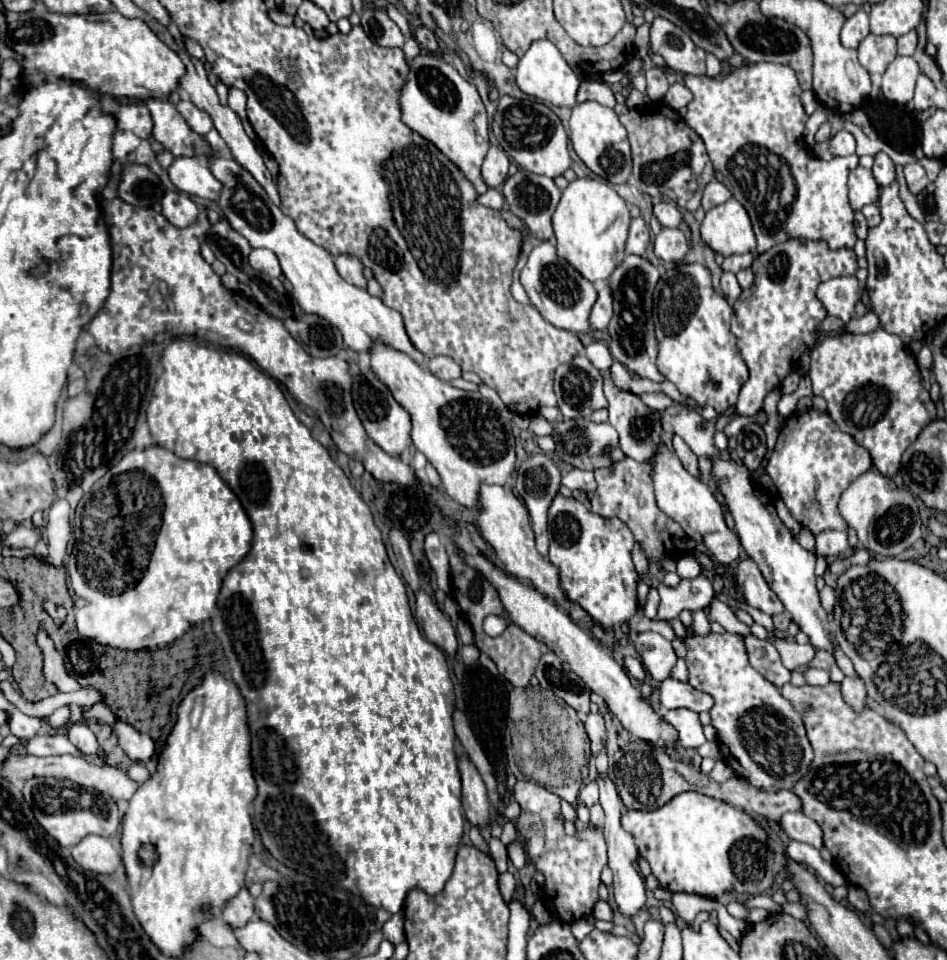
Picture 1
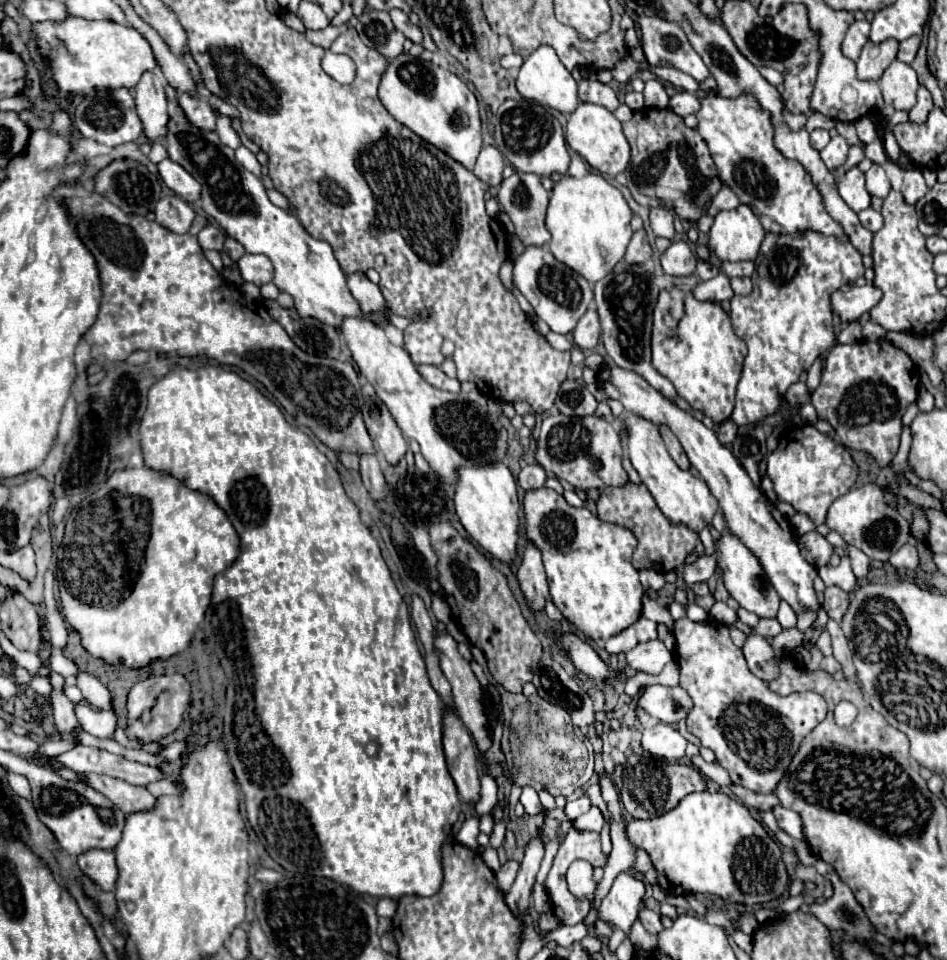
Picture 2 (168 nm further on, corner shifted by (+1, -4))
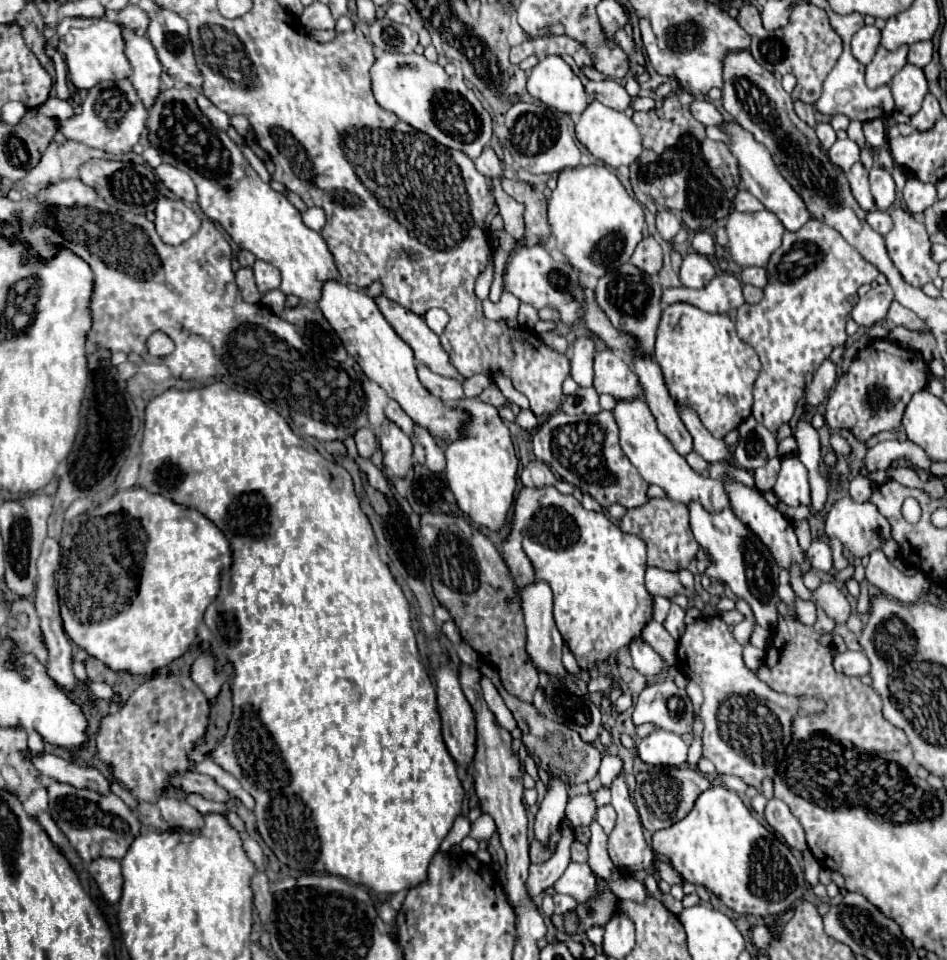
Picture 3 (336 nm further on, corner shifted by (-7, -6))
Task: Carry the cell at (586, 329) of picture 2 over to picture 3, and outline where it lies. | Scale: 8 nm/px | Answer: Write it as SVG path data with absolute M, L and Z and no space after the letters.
M578 338L572 344L572 358L570 358L570 376L578 386L590 386L594 378L594 344L590 338Z

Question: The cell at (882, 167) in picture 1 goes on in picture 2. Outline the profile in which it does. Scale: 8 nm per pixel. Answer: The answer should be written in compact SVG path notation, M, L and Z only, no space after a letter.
M872 164L872 168L866 172L866 188L872 196L886 198L890 192L890 180L880 164Z

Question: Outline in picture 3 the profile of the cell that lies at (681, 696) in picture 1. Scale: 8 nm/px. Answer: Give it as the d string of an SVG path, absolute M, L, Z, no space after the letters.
M670 676L666 678L666 682L648 686L640 692L632 720L636 726L650 722L678 736L692 734L692 702L686 690L678 688Z

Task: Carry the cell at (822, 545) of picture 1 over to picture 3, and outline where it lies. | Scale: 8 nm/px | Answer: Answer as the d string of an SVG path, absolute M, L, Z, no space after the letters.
M812 540L810 548L808 548L808 558L810 558L810 564L814 570L822 570L822 572L828 572L832 568L832 552L830 552L830 546L826 542L820 542L820 540Z

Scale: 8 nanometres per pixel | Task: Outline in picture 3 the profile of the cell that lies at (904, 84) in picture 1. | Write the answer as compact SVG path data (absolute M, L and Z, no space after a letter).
M906 64L892 78L890 86L892 86L896 110L906 116L914 116L920 110L922 100L928 92L928 84L926 84L926 76L924 76L922 68L914 66L914 64Z

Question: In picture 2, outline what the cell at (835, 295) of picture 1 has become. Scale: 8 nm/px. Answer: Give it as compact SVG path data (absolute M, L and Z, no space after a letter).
M864 284L864 286L852 286L848 290L836 290L830 296L830 304L832 310L840 316L840 320L848 324L858 320L872 306L876 306L880 298L882 294L872 284Z

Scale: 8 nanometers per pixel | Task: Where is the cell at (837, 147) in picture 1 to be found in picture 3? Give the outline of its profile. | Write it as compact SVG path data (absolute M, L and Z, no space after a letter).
M848 138L836 140L834 146L828 150L828 156L836 166L840 166L844 172L848 172L850 166L860 160L860 148L854 140L848 140Z

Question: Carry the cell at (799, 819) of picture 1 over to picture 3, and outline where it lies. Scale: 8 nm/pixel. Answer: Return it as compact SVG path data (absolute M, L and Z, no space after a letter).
M770 798L768 804L766 804L766 810L764 810L764 818L766 822L784 836L786 844L790 848L796 848L796 850L806 850L806 840L804 840L804 830L800 826L800 822L790 814L788 806L778 800L778 798Z

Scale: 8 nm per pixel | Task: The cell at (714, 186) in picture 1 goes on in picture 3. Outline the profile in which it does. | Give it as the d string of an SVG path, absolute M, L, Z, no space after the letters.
M740 190L734 198L734 208L740 212L758 212L764 210L764 204L758 198L754 198L748 190Z

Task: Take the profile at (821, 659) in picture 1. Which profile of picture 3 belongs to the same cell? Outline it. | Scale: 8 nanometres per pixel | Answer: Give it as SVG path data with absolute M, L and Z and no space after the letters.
M846 650L842 654L836 654L834 658L834 668L836 672L842 672L846 676L864 676L870 672L870 662L866 658L864 652L852 652L852 650Z

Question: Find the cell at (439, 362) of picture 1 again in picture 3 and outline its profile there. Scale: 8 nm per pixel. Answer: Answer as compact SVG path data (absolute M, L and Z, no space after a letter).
M418 366L418 378L422 386L436 398L440 398L444 404L454 404L462 398L462 384L454 382L452 378L442 378L440 374L434 374L432 370L426 370L426 366Z

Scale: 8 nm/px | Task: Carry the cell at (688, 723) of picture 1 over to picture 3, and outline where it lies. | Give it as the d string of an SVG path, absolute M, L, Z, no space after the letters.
M654 728L638 746L638 756L650 766L682 766L688 744L674 732Z

